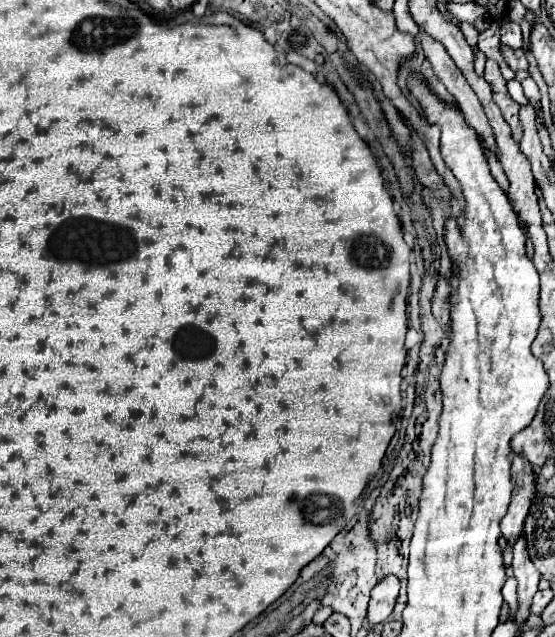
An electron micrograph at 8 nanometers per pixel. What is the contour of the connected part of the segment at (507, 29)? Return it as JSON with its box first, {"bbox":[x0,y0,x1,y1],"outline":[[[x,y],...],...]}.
{"bbox":[500,21,523,49],"outline":[[[510,21],[500,27],[500,42],[513,49],[521,49],[523,36],[518,24]]]}

